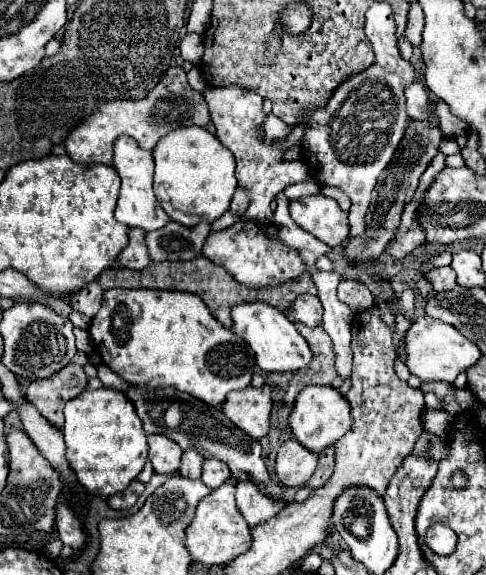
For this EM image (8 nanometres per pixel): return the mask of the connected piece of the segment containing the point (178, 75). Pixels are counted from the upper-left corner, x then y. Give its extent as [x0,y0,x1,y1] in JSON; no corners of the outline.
[64,67,210,165]

